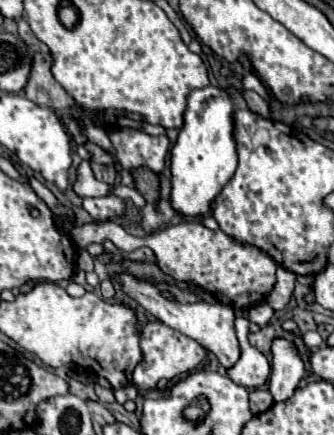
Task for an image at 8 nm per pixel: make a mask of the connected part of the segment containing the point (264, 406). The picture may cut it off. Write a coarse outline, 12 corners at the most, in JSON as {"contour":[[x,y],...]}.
{"contour":[[264,388],[250,390],[250,410],[266,412],[272,396]]}

